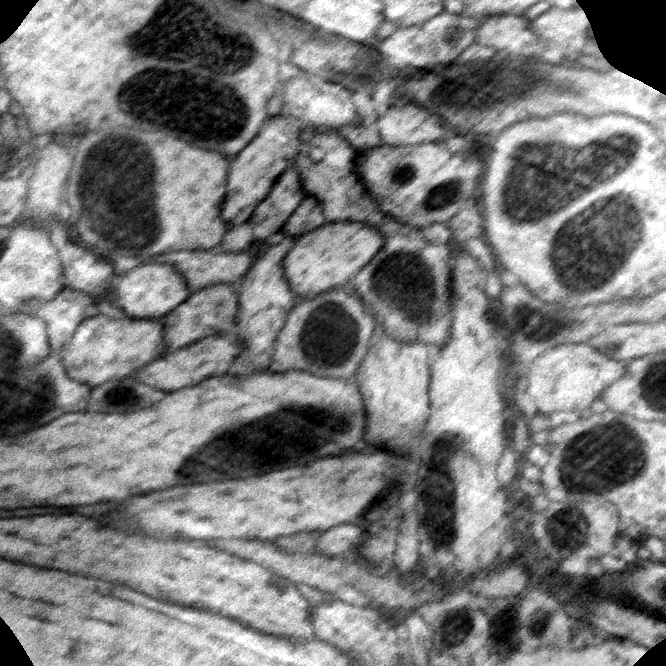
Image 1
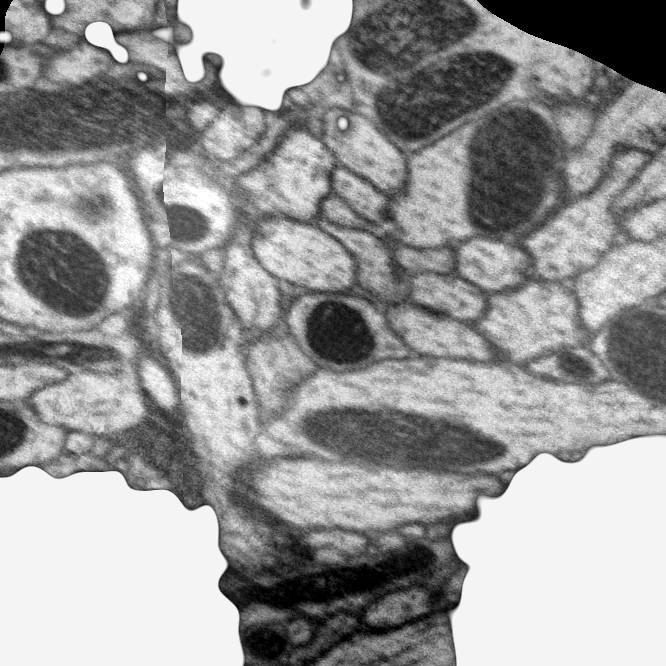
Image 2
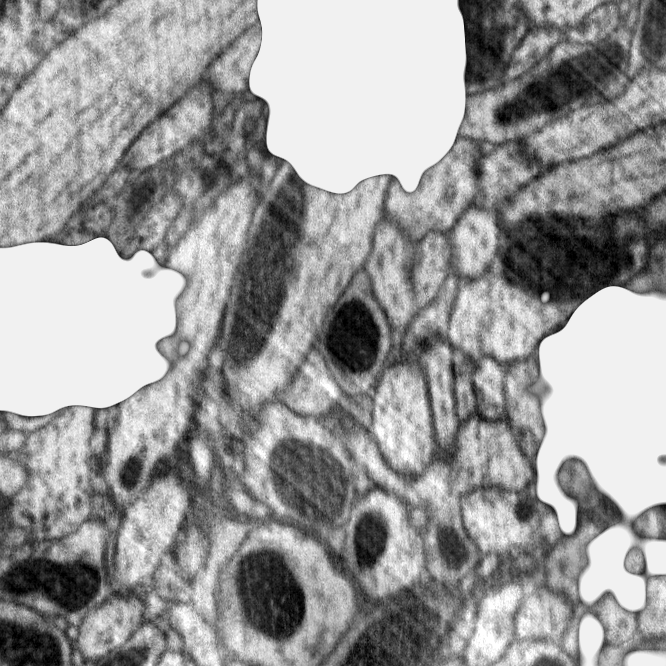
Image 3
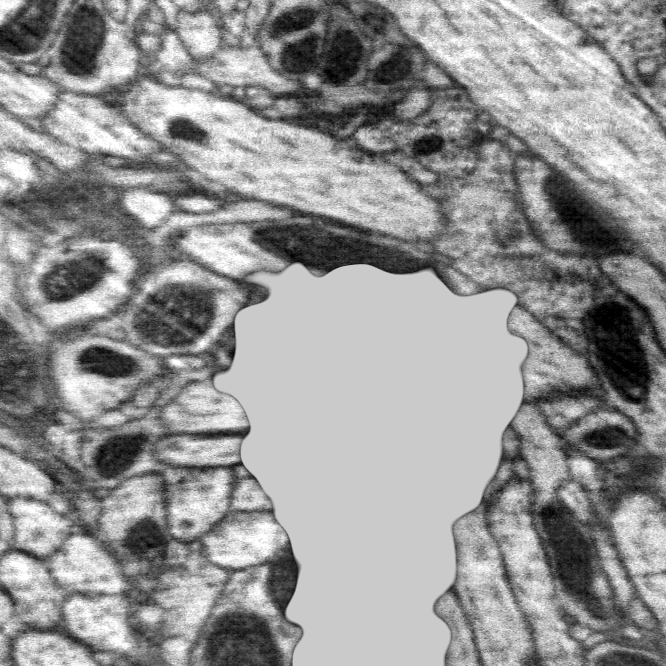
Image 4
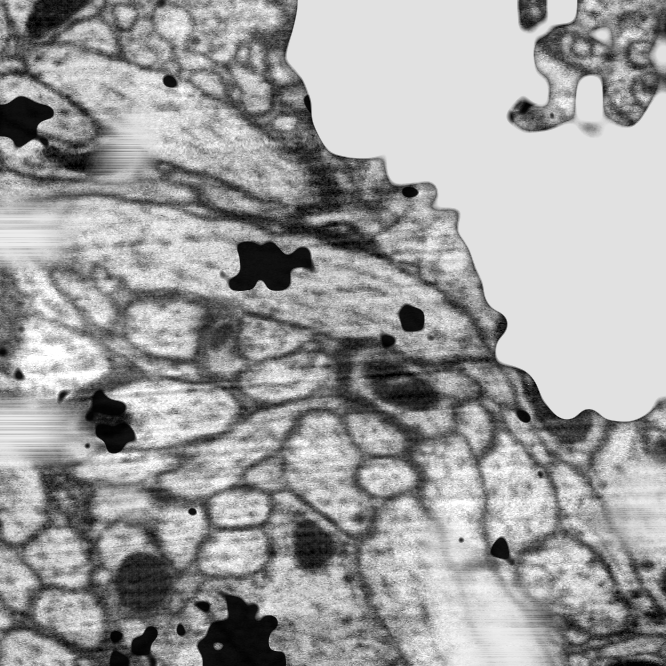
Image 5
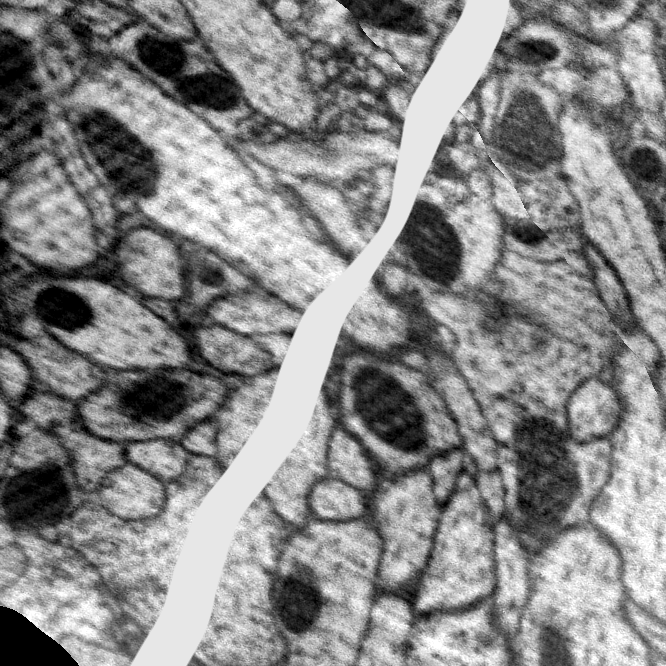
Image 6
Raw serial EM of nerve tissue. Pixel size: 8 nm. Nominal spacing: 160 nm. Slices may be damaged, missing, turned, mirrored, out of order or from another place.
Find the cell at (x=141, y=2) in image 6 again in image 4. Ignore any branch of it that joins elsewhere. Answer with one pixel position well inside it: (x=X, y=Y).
(x=89, y=124)

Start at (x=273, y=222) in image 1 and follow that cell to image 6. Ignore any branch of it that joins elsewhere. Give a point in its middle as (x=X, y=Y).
(x=165, y=458)

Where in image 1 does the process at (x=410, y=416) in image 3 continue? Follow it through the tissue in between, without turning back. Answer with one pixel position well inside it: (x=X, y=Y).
(x=331, y=255)

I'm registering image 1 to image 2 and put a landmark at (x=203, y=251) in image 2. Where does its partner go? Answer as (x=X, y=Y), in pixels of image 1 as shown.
(x=444, y=218)

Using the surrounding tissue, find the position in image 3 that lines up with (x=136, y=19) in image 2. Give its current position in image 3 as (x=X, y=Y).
(x=516, y=643)

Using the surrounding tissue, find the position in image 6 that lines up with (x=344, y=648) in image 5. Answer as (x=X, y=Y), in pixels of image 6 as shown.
(x=233, y=642)

